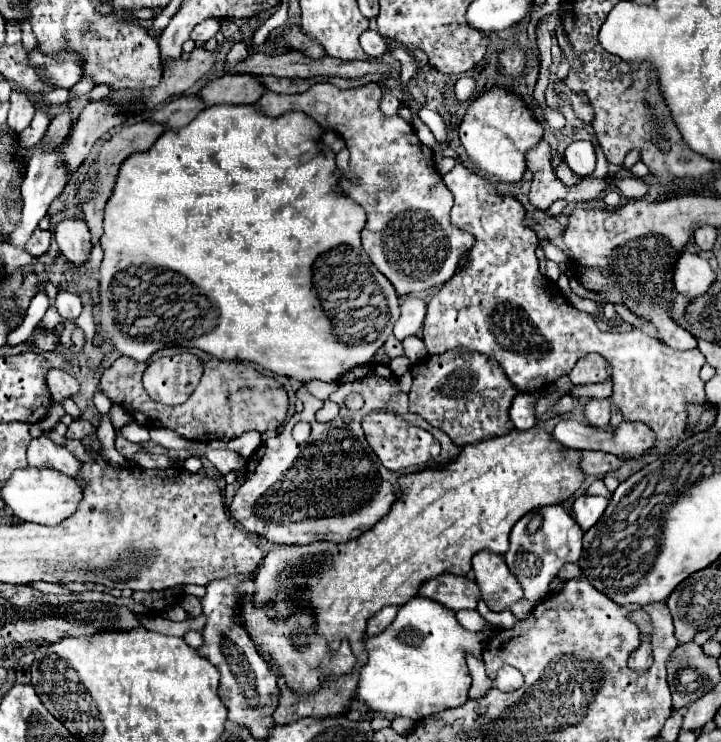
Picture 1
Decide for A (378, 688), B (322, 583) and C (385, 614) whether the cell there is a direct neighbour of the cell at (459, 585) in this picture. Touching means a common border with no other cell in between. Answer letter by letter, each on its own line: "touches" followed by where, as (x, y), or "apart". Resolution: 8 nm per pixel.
A: touches (436, 601)
B: touches (436, 577)
C: apart

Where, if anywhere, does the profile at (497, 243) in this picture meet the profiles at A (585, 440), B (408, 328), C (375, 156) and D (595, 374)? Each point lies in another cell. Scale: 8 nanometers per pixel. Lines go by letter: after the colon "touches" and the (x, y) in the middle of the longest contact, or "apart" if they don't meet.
A: touches (648, 426)
B: touches (424, 319)
C: touches (451, 207)
D: touches (592, 353)

